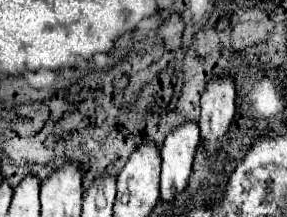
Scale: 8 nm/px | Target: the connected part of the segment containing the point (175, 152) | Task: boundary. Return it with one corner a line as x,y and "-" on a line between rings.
185,122
167,134
161,146
161,200
173,200
173,196
187,186
199,142
201,136
197,122

